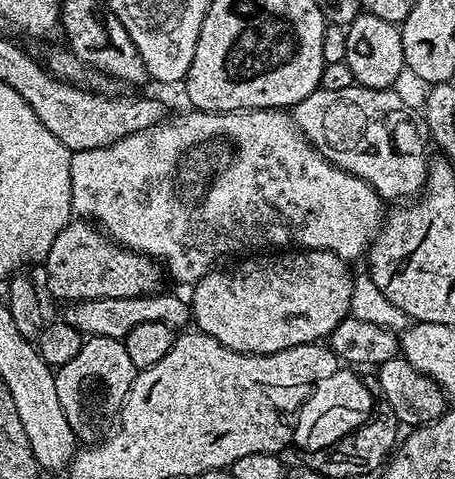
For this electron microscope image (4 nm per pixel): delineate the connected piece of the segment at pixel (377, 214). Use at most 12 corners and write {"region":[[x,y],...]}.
{"region":[[283,109],[73,153],[72,211],[195,283],[367,254],[386,216]]}

